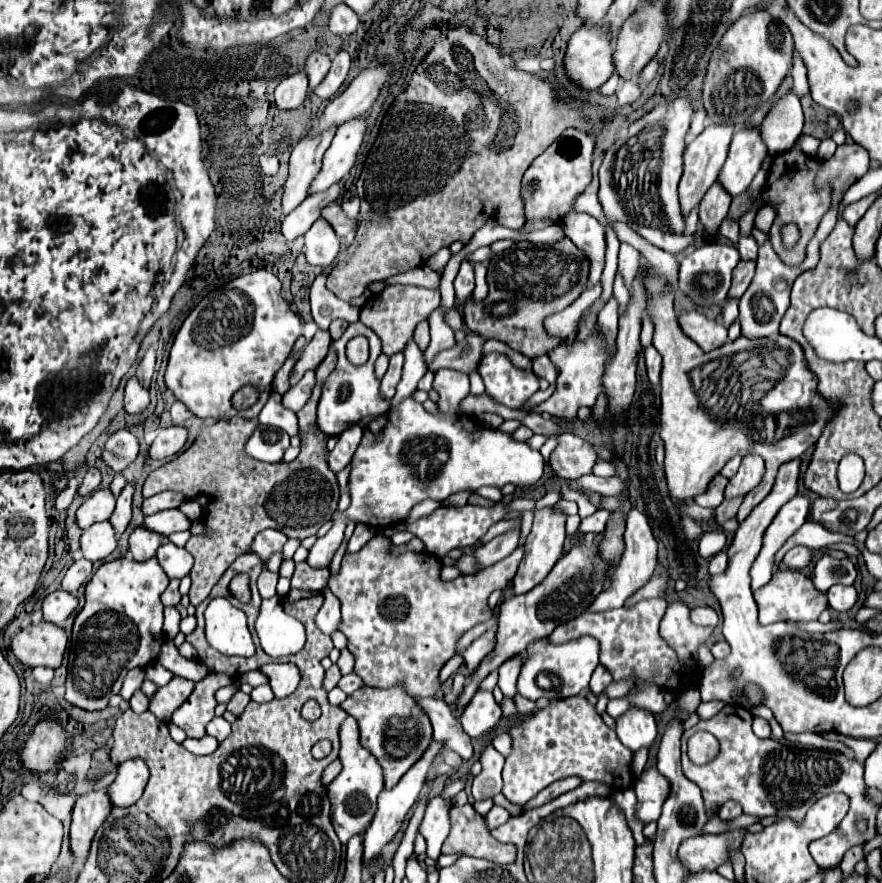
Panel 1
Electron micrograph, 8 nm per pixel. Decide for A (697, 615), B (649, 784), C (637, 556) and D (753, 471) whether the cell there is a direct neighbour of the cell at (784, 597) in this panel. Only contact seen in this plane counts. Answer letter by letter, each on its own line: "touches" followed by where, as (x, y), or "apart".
A: apart
B: apart
C: apart
D: apart

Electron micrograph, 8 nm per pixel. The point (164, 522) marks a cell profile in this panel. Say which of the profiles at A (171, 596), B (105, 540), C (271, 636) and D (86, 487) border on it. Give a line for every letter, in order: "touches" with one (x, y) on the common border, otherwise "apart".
A: apart
B: apart
C: apart
D: apart

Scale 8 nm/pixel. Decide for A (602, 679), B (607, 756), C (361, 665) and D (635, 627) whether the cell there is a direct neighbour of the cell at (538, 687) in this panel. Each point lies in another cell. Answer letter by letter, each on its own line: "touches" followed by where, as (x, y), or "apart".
A: touches (591, 676)
B: touches (566, 697)
C: apart
D: touches (576, 639)

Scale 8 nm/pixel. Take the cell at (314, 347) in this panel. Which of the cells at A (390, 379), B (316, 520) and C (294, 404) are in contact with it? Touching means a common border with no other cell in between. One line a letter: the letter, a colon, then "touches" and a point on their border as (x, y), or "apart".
A: apart
B: touches (322, 361)
C: touches (303, 376)

